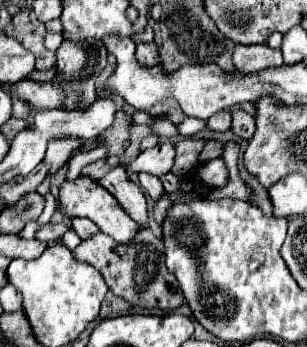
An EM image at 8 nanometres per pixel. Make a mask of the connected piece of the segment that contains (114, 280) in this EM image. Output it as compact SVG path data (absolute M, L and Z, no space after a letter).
M95 233L91 239L81 241L77 249L73 249L73 257L81 263L93 265L103 275L109 289L117 297L129 301L133 307L141 305L145 309L159 309L171 313L183 305L181 287L175 275L169 273L169 269L165 267L165 255L155 251L147 243L115 243L109 235Z

